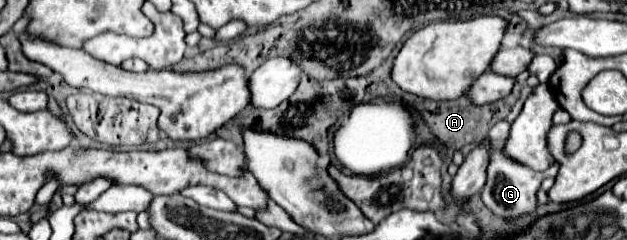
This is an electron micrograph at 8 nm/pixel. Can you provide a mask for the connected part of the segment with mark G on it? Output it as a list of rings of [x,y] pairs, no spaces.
[[[492,144],[486,174],[488,174],[488,178],[486,178],[484,190],[480,192],[480,198],[494,214],[504,216],[504,218],[518,218],[536,208],[536,190],[540,188],[540,182],[544,180],[542,172],[534,172],[532,168],[512,160],[510,156],[504,154],[502,148],[496,148]]]

